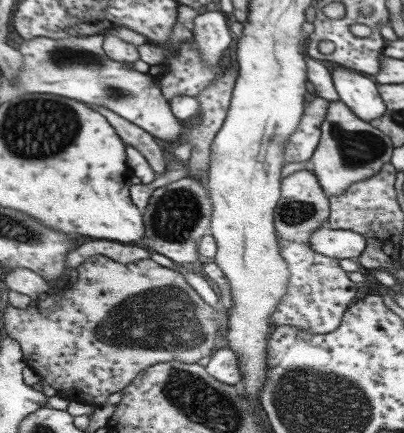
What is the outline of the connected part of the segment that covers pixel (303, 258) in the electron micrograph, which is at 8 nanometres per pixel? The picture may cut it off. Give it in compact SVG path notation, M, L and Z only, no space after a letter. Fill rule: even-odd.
M287 241L279 246L279 253L287 263L291 277L287 280L286 295L282 296L271 314L271 323L275 326L291 325L313 334L333 332L355 297L355 283L347 279L347 272L343 271L337 258L315 252L309 242Z

